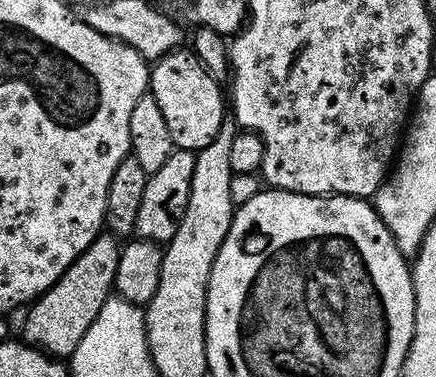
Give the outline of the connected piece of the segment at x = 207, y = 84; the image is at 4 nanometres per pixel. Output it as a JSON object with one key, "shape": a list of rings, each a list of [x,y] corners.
{"shape":[[[174,49],[151,63],[150,92],[170,128],[173,147],[195,152],[218,136],[226,113],[226,94],[220,91],[221,83],[212,78],[202,60],[191,49],[184,49]]]}

